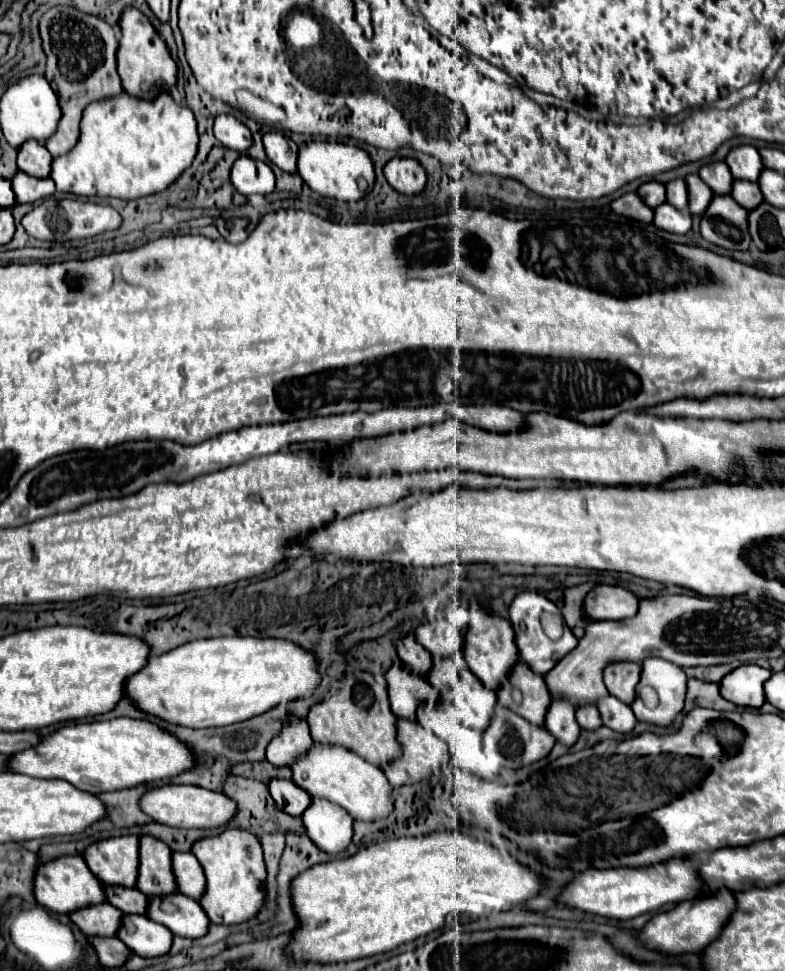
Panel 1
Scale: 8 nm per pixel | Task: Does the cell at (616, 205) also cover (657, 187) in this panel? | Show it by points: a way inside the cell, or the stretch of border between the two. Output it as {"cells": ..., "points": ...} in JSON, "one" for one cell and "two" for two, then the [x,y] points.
{"cells":"two","points":[[636,192],[639,195],[639,198],[642,198],[643,202],[647,203],[647,206],[650,206],[652,209],[654,209]]}

